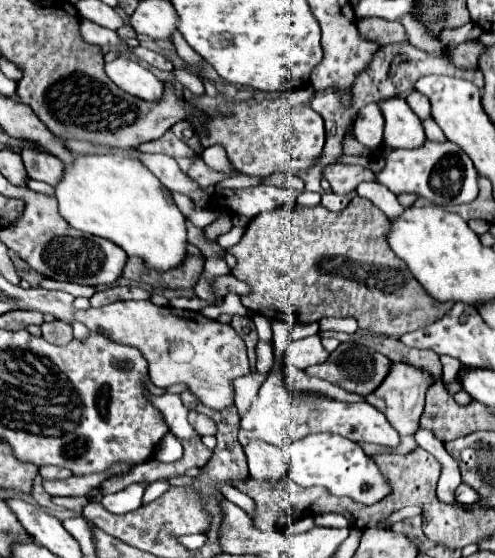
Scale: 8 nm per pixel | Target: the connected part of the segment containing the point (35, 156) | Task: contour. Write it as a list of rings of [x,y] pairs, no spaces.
[[[24,149],[20,155],[22,155],[22,161],[26,165],[30,179],[44,181],[48,185],[60,183],[64,175],[64,163],[58,157],[38,151],[38,149]]]

